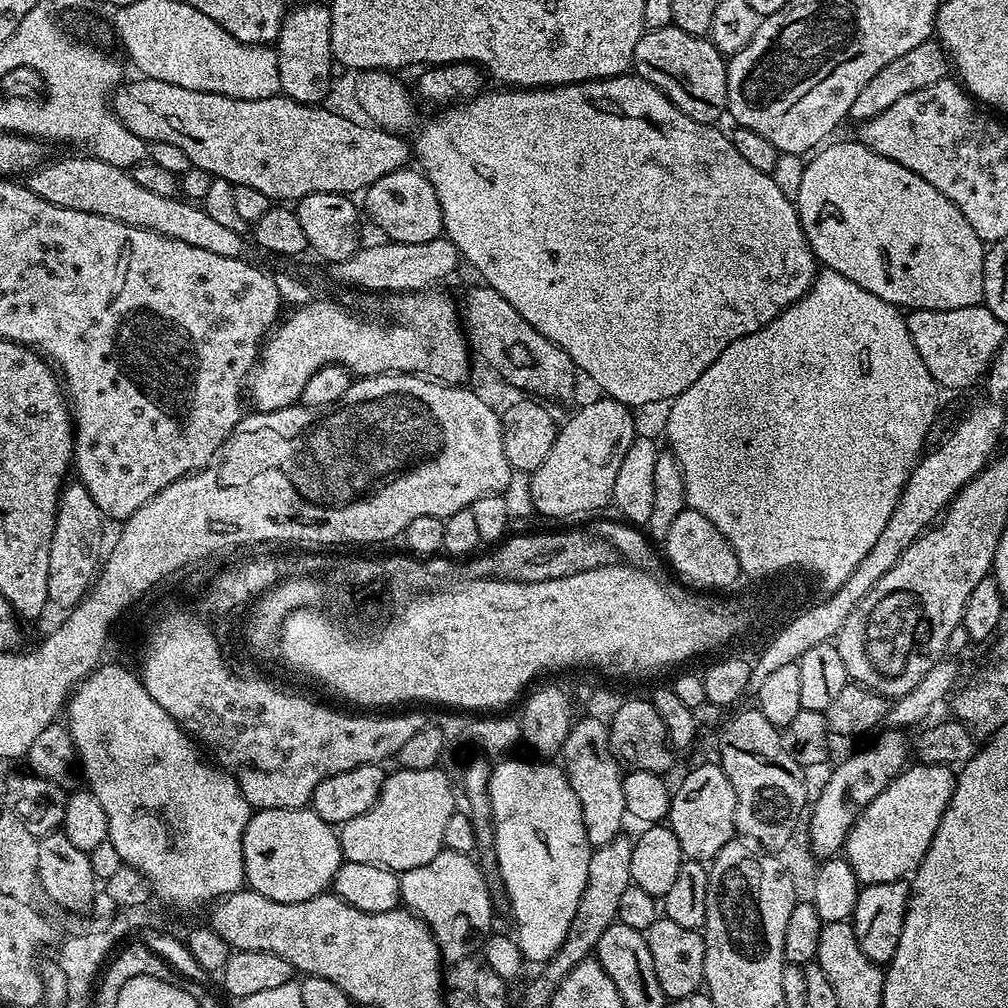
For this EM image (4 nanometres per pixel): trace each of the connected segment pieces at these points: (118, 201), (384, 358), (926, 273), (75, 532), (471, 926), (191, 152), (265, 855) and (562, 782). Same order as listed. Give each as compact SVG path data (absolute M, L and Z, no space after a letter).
M68 156L65 160L56 160L53 164L41 163L40 167L27 173L26 186L38 198L46 198L46 202L54 202L54 206L62 206L66 210L82 210L86 214L98 214L102 218L114 218L123 224L129 224L142 230L150 230L154 234L162 234L166 238L174 238L178 242L186 242L186 246L198 246L198 250L210 250L210 254L222 254L222 258L243 257L245 237L239 232L221 226L215 218L210 218L199 203L179 195L162 198L162 194L154 194L154 190L146 190L134 182L131 171L110 166L110 162L102 162L96 156Z
M432 286L423 292L397 292L389 295L388 325L384 325L380 320L367 320L364 316L355 316L346 305L339 304L336 300L313 298L308 303L299 305L293 311L296 313L288 321L285 319L261 347L256 366L252 369L246 384L247 399L249 396L256 403L254 408L258 412L291 408L299 401L302 390L306 390L306 382L310 382L310 378L327 364L340 364L356 378L402 372L419 374L441 384L463 385L467 381L464 379L468 376L470 341L462 323L461 313L458 311L457 301L455 304L446 293L439 292L440 290L439 287Z
M855 139L852 140L844 140L841 144L825 143L811 157L813 160L809 159L804 165L802 186L798 186L798 194L794 203L800 225L806 234L812 252L816 255L817 261L824 268L842 274L842 278L850 278L850 282L858 282L858 286L862 286L862 290L870 290L870 294L878 294L878 298L896 305L901 310L914 308L921 308L922 310L958 310L962 306L974 306L981 303L984 299L984 254L986 244L985 241L978 238L974 226L970 226L970 222L966 222L962 210L958 210L958 206L954 206L954 202L950 202L950 198L946 198L946 194L934 190L934 186L930 186L930 182L926 182L926 178L914 174L914 170L906 170L906 166L902 166L890 158L882 158L882 154L870 150Z
M79 482L65 483L56 511L54 538L50 542L50 578L46 578L49 605L71 610L92 589L106 552L104 524L106 517L98 510L94 498L90 498L86 486Z
M444 848L426 866L414 866L414 870L399 873L399 877L403 907L432 931L445 961L466 959L472 952L471 940L479 941L493 931L494 894L486 886L483 868L471 855Z
M149 76L125 79L110 97L112 114L130 134L149 142L171 142L190 158L192 167L206 170L217 180L238 186L254 186L273 202L295 202L306 194L342 192L360 194L386 174L405 167L410 160L410 144L401 135L386 132L371 123L355 124L348 116L331 112L328 106L300 104L279 95L257 100L235 100L222 94L186 90Z
M311 807L302 808L261 808L253 811L244 828L242 838L244 878L247 887L274 902L306 902L315 896L325 895L332 887L332 879L342 862L340 837L337 829L327 824Z
M504 760L495 765L488 779L488 797L492 799L492 833L498 870L504 883L503 895L512 903L512 916L516 919L514 939L529 965L543 966L558 946L562 946L566 930L570 930L574 910L578 910L582 890L586 890L593 847L586 838L578 794L574 794L563 767L556 762L536 763L540 764L531 764L528 760Z

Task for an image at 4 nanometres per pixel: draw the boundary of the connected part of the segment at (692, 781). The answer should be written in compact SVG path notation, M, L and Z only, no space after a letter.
M719 763L700 764L685 774L684 781L677 788L675 785L666 823L671 828L674 838L678 838L678 846L682 850L685 860L711 862L718 854L718 850L722 850L722 846L726 846L726 842L730 842L737 835L734 786L730 786L730 778L726 778Z

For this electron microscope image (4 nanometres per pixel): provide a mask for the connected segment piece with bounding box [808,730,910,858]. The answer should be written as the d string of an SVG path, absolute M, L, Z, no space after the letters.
M884 730L879 733L873 748L864 748L853 756L848 756L828 776L828 781L820 788L820 793L815 793L814 803L811 805L812 817L808 820L808 844L812 852L819 858L831 858L843 849L844 839L848 837L848 831L854 826L862 810L886 790L886 786L898 773L903 772L910 760L910 740L907 740L905 733L900 730Z

